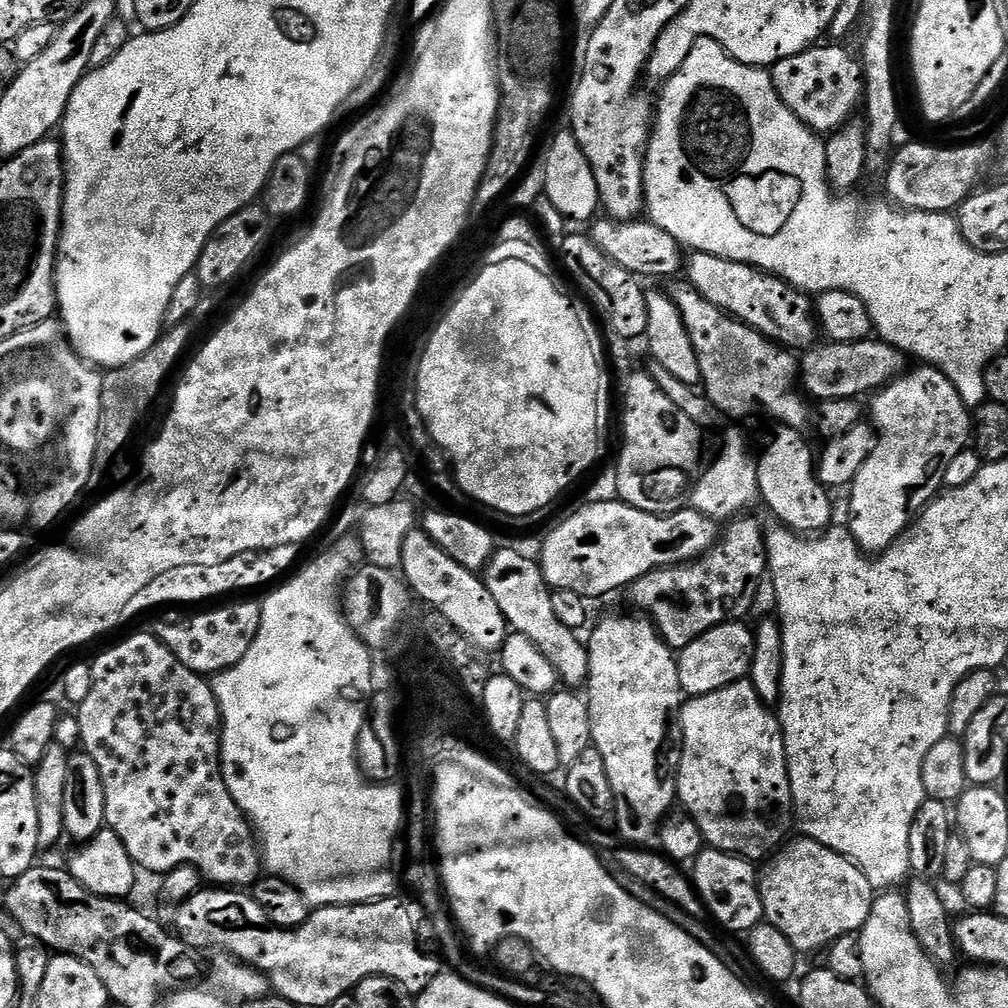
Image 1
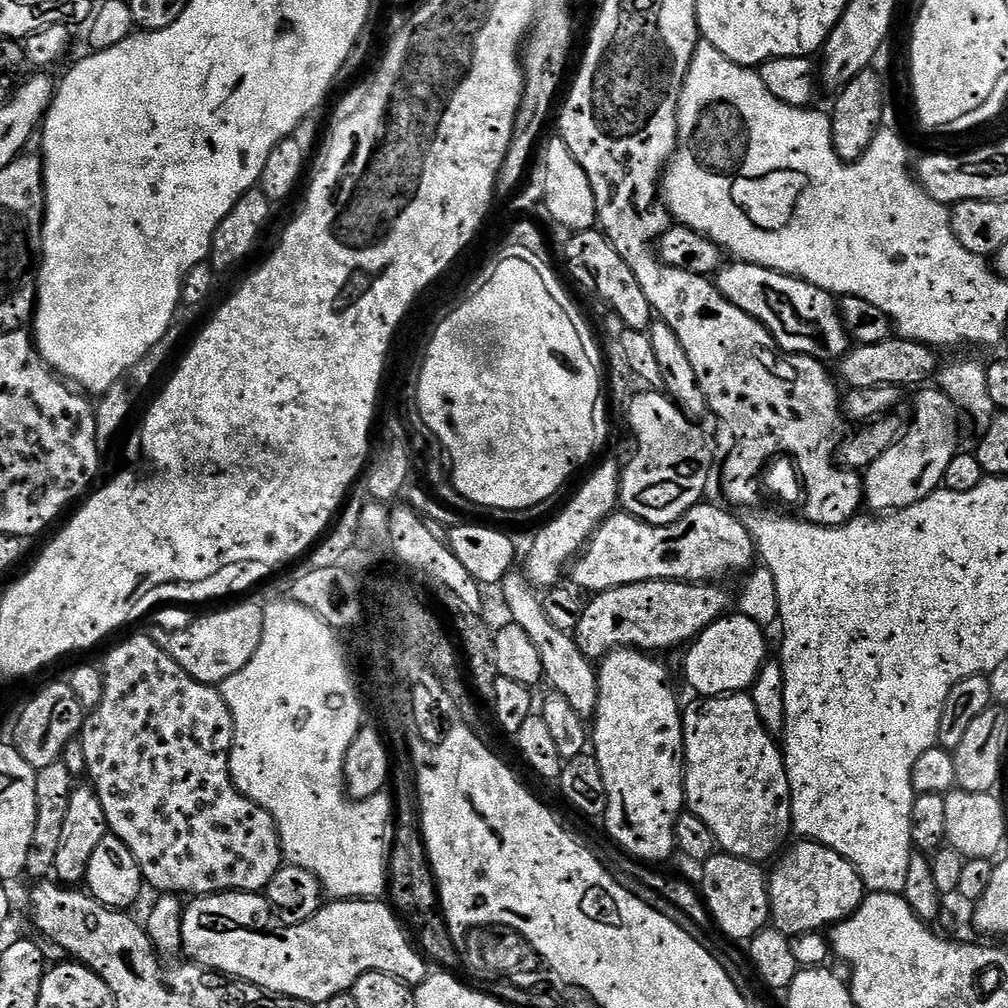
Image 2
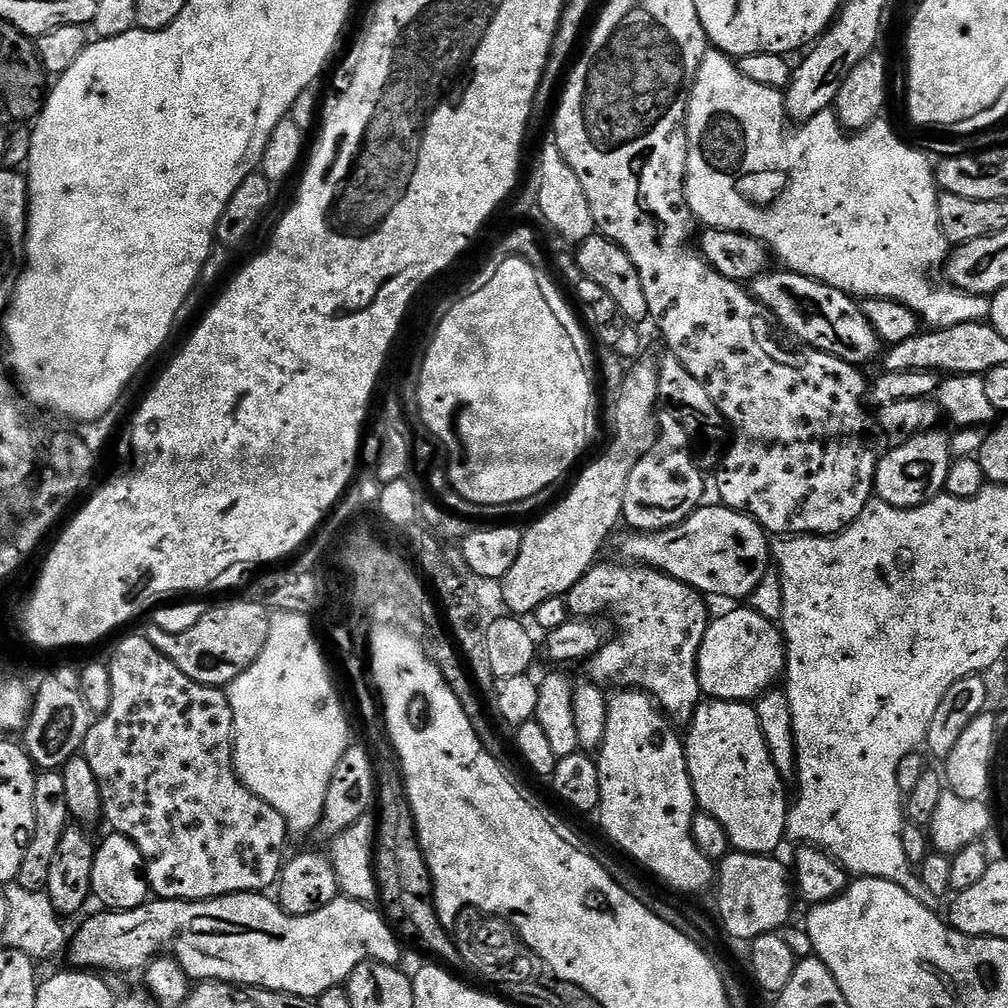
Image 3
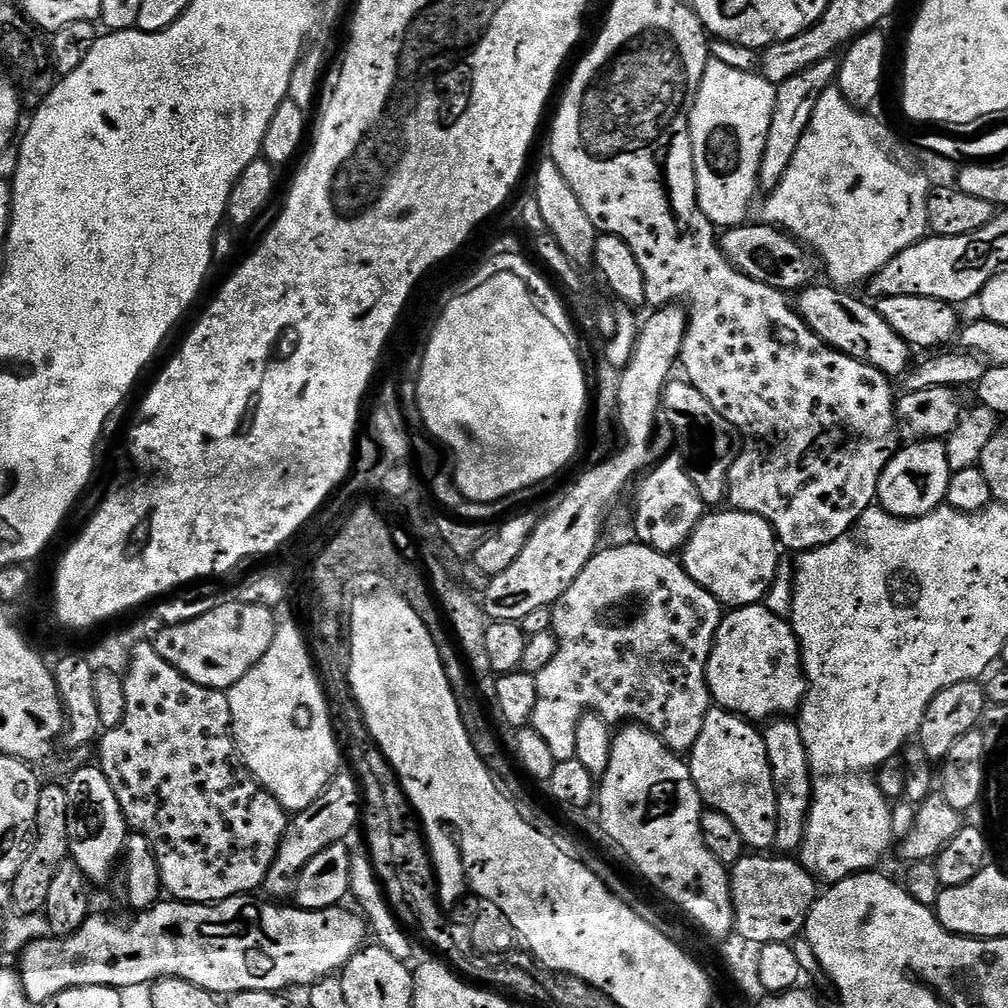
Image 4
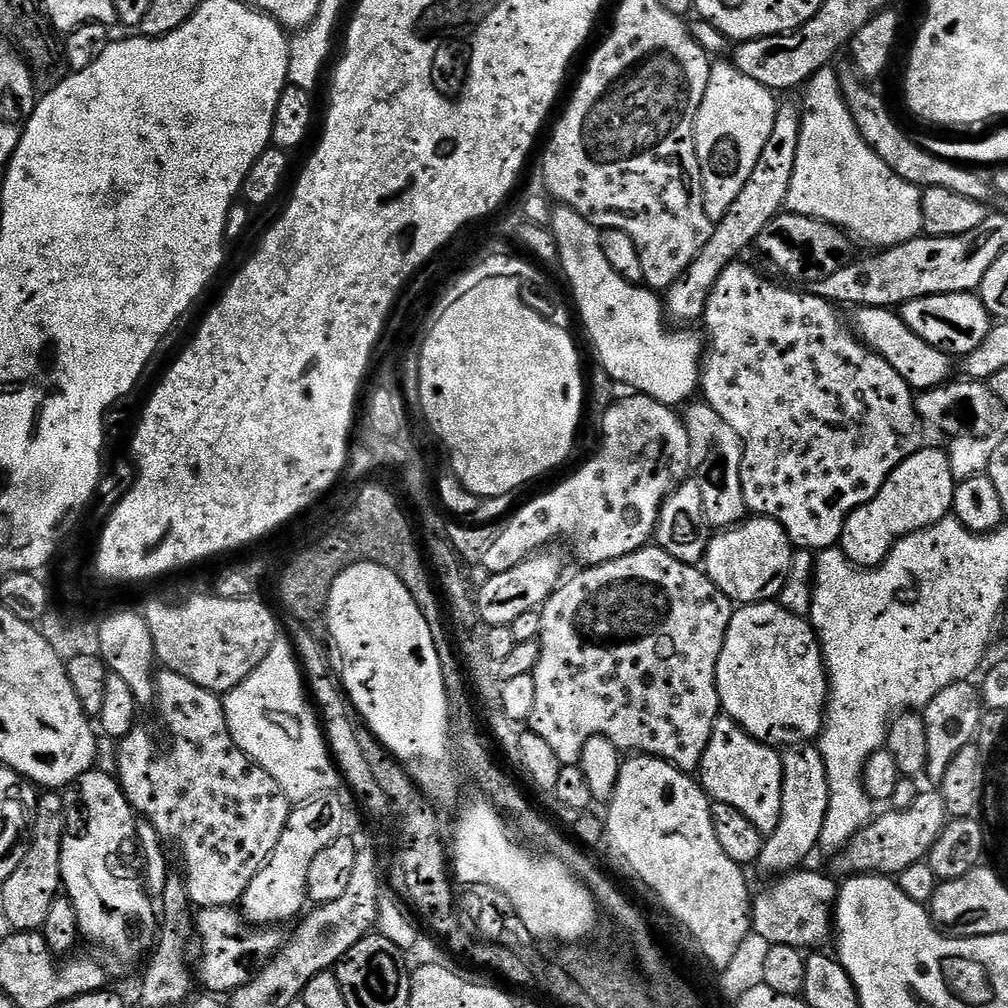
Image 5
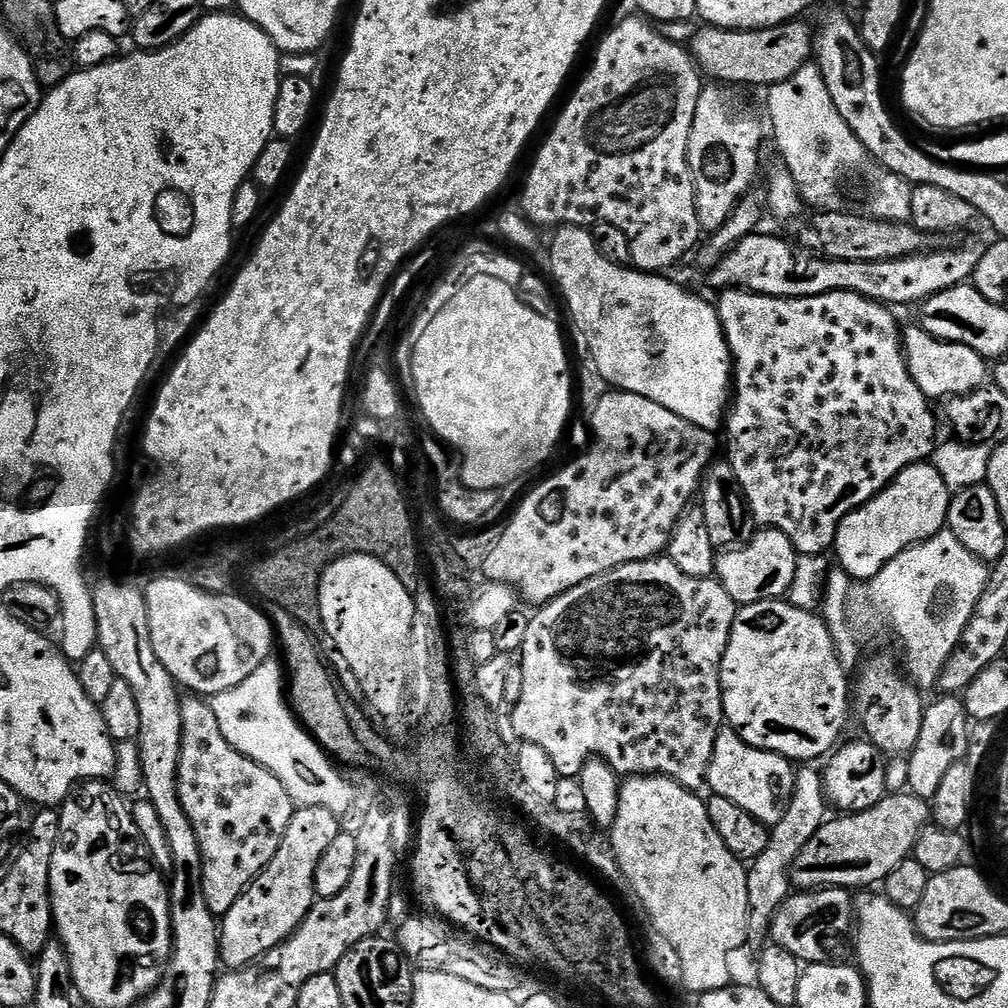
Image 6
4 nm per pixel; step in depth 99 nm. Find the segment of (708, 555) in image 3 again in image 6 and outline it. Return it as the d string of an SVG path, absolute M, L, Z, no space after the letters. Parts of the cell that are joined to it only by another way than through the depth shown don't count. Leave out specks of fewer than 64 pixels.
M764 528L757 531L747 544L721 551L716 557L714 576L738 606L778 600L789 595L797 557L796 548L786 534L777 528Z

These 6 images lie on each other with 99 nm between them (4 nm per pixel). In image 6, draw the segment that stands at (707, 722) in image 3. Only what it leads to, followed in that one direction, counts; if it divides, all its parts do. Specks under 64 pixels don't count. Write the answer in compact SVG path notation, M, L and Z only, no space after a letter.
M725 726L714 742L707 787L711 795L730 798L734 806L742 806L746 814L771 826L782 822L786 815L786 806L790 806L790 798L794 794L796 773L793 761L779 756L777 752L750 746L731 726Z

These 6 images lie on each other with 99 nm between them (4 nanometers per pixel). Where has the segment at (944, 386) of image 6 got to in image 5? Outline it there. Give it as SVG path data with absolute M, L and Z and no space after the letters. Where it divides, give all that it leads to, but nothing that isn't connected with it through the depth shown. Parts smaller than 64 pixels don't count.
M857 308L854 315L854 331L857 337L870 351L877 352L886 362L890 362L890 366L894 366L894 370L902 374L902 378L912 389L937 388L952 376L953 357L922 342L922 338L918 338L918 334L914 334L914 330L906 326L899 311L890 308Z

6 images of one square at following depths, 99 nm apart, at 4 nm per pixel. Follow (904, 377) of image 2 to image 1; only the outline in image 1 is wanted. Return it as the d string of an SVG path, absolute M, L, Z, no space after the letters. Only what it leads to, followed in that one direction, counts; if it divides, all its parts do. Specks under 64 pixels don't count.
M879 338L856 343L822 342L807 349L803 356L800 360L800 386L807 397L812 396L818 402L869 395L897 379L905 371L908 360L899 348Z

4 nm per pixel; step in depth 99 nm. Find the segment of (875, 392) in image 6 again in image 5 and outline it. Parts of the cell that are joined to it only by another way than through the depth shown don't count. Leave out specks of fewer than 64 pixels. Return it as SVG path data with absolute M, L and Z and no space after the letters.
M737 262L728 267L728 270L718 278L712 288L712 297L704 311L703 327L708 327L707 343L710 345L710 354L702 360L699 391L702 393L703 403L714 406L730 426L738 434L742 445L740 454L740 481L742 494L749 513L766 520L777 520L786 530L788 539L797 549L823 550L835 548L840 543L840 535L849 514L863 504L869 504L882 490L884 479L914 451L912 443L918 436L918 417L916 415L916 396L914 389L886 362L877 352L872 352L857 337L851 327L844 325L839 316L837 305L831 300L823 300L811 291L804 290L799 296L791 287L779 288L771 284L764 276L759 276L750 265Z

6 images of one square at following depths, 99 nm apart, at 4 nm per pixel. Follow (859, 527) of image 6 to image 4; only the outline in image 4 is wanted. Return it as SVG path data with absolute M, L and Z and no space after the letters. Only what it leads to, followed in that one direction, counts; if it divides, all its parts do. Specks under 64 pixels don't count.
M941 441L909 443L901 447L882 470L876 491L879 507L891 516L903 516L905 520L930 514L947 501L952 474L947 462L947 450Z

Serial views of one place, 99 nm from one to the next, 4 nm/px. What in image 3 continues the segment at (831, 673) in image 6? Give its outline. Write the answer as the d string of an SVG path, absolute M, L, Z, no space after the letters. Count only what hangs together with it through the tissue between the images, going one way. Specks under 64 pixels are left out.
M736 606L733 612L711 621L698 654L700 690L713 700L755 702L781 683L788 667L783 631L773 621L749 606Z

